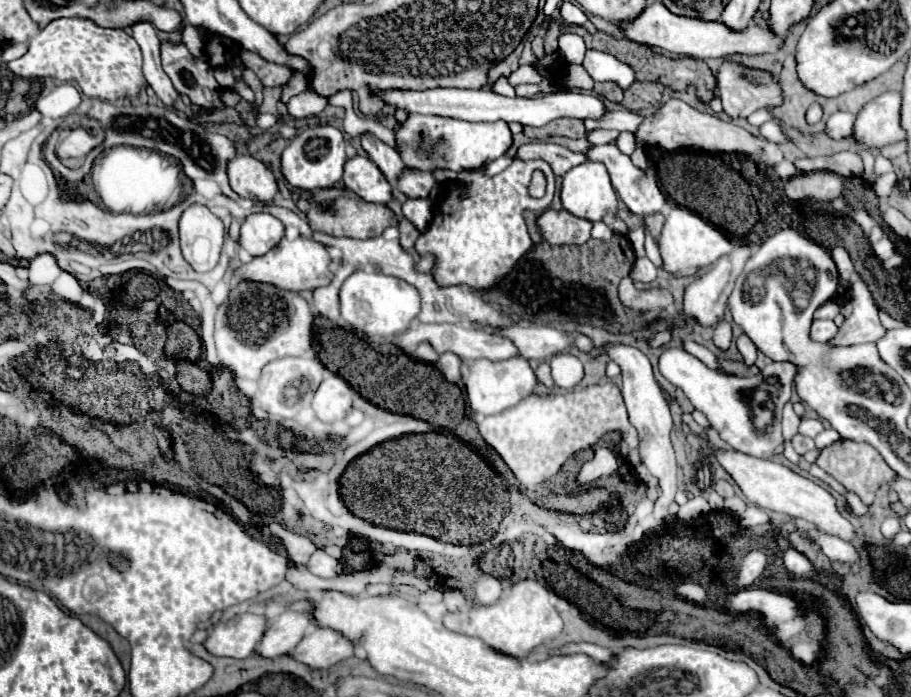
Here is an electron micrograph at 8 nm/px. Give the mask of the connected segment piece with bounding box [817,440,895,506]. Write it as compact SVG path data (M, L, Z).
M839 440L827 448L821 450L819 458L817 458L817 466L823 468L827 474L831 474L837 482L841 482L849 492L857 494L861 498L863 504L873 504L875 500L875 492L885 486L891 484L895 472L883 462L883 458L879 456L879 452L863 442L851 442L851 440Z

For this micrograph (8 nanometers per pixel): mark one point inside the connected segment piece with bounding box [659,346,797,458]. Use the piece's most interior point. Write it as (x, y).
(723, 399)

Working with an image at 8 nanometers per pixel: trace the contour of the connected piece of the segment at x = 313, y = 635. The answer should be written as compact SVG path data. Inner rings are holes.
M315 628L299 642L291 656L311 668L329 668L351 658L353 652L355 644L351 644L341 632L331 628Z

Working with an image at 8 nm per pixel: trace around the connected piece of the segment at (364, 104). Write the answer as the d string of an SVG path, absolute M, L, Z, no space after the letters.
M359 98L359 108L363 110L363 114L369 114L369 116L375 116L377 112L383 110L383 100L379 98Z

